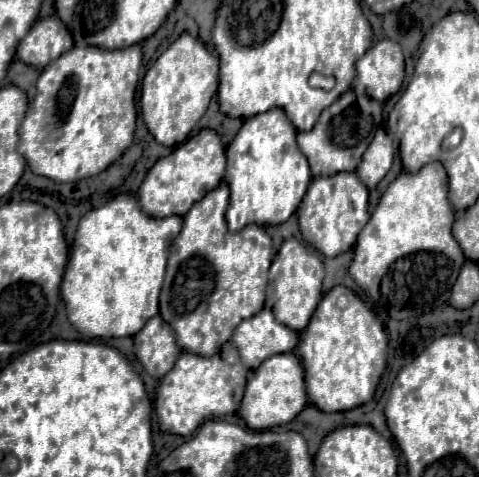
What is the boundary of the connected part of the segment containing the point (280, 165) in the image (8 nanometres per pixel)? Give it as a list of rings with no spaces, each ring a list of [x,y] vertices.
[[[281,107],[269,109],[265,113],[259,113],[251,119],[247,119],[237,133],[237,137],[227,147],[227,171],[225,181],[231,189],[231,201],[227,208],[227,225],[231,233],[241,231],[245,225],[257,223],[257,225],[281,225],[285,223],[299,207],[301,199],[305,197],[305,191],[311,183],[311,171],[305,155],[301,155],[297,141],[295,141],[297,129],[287,119],[285,111]]]

